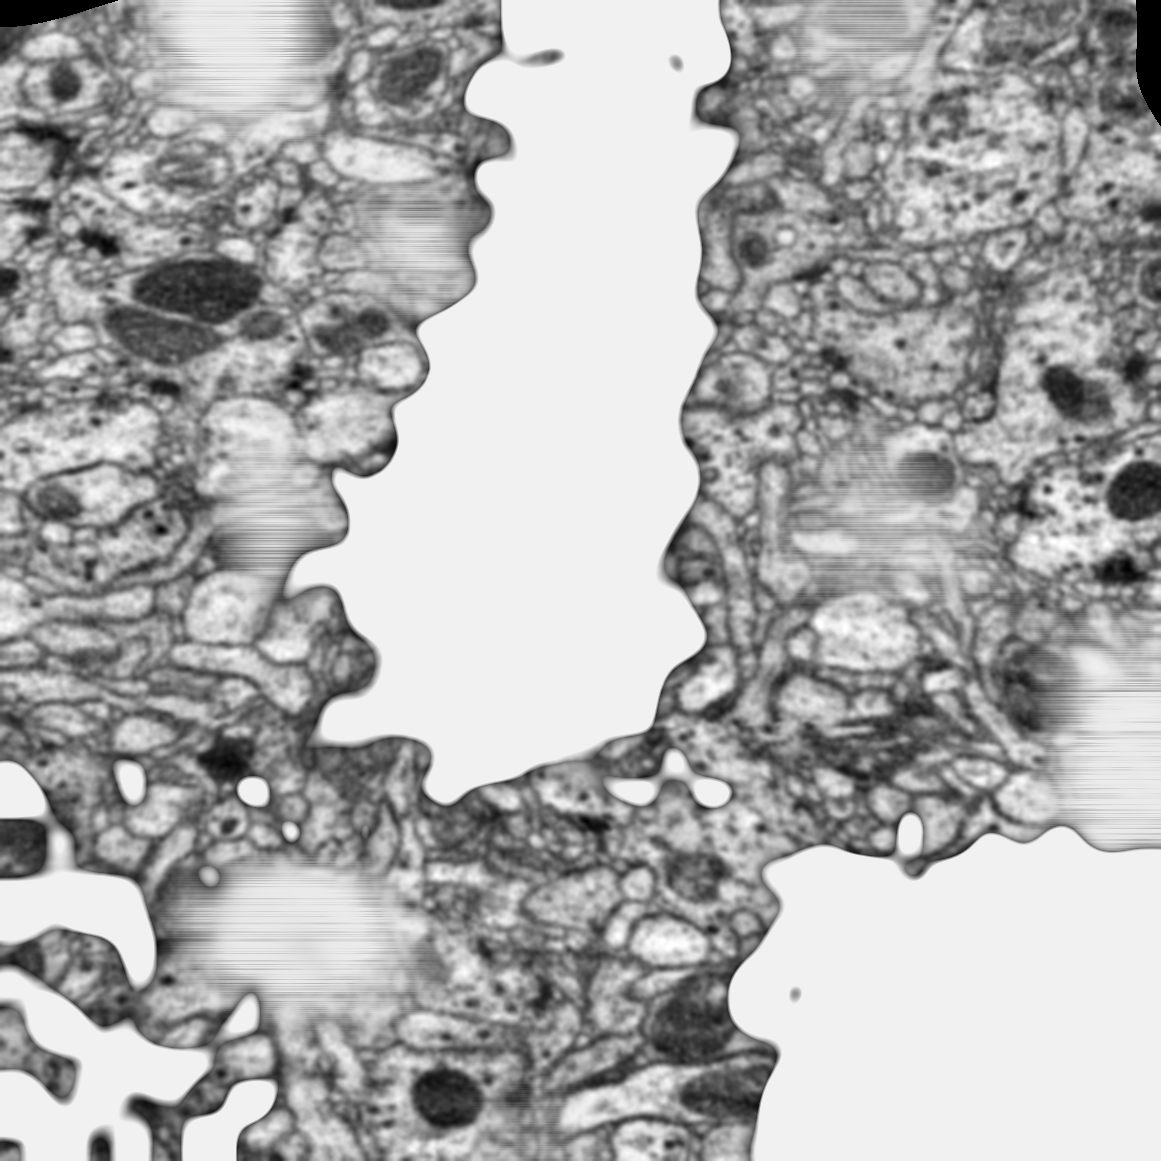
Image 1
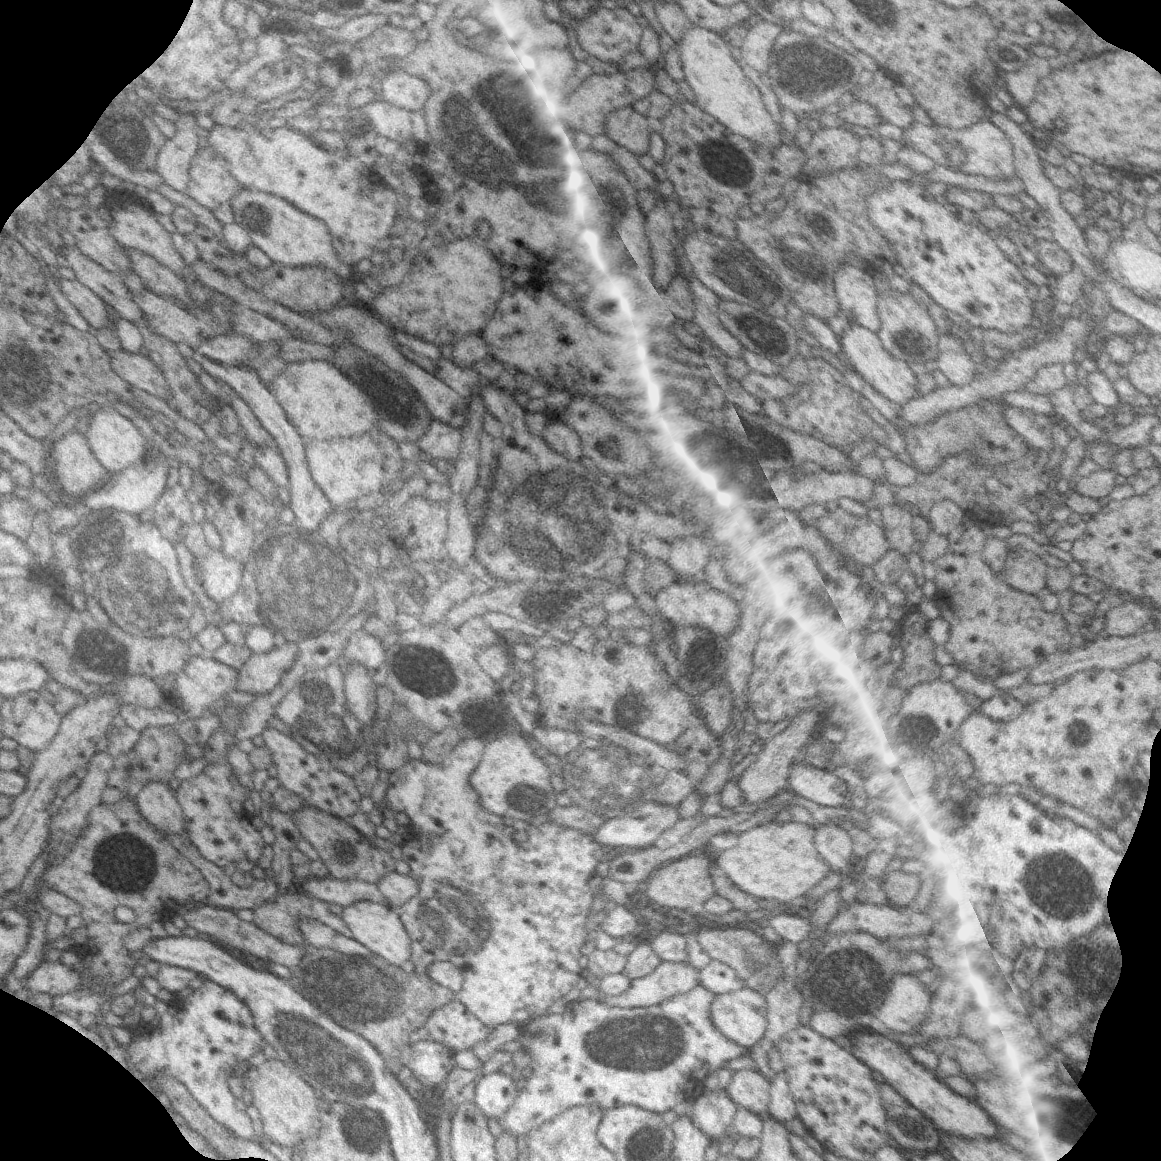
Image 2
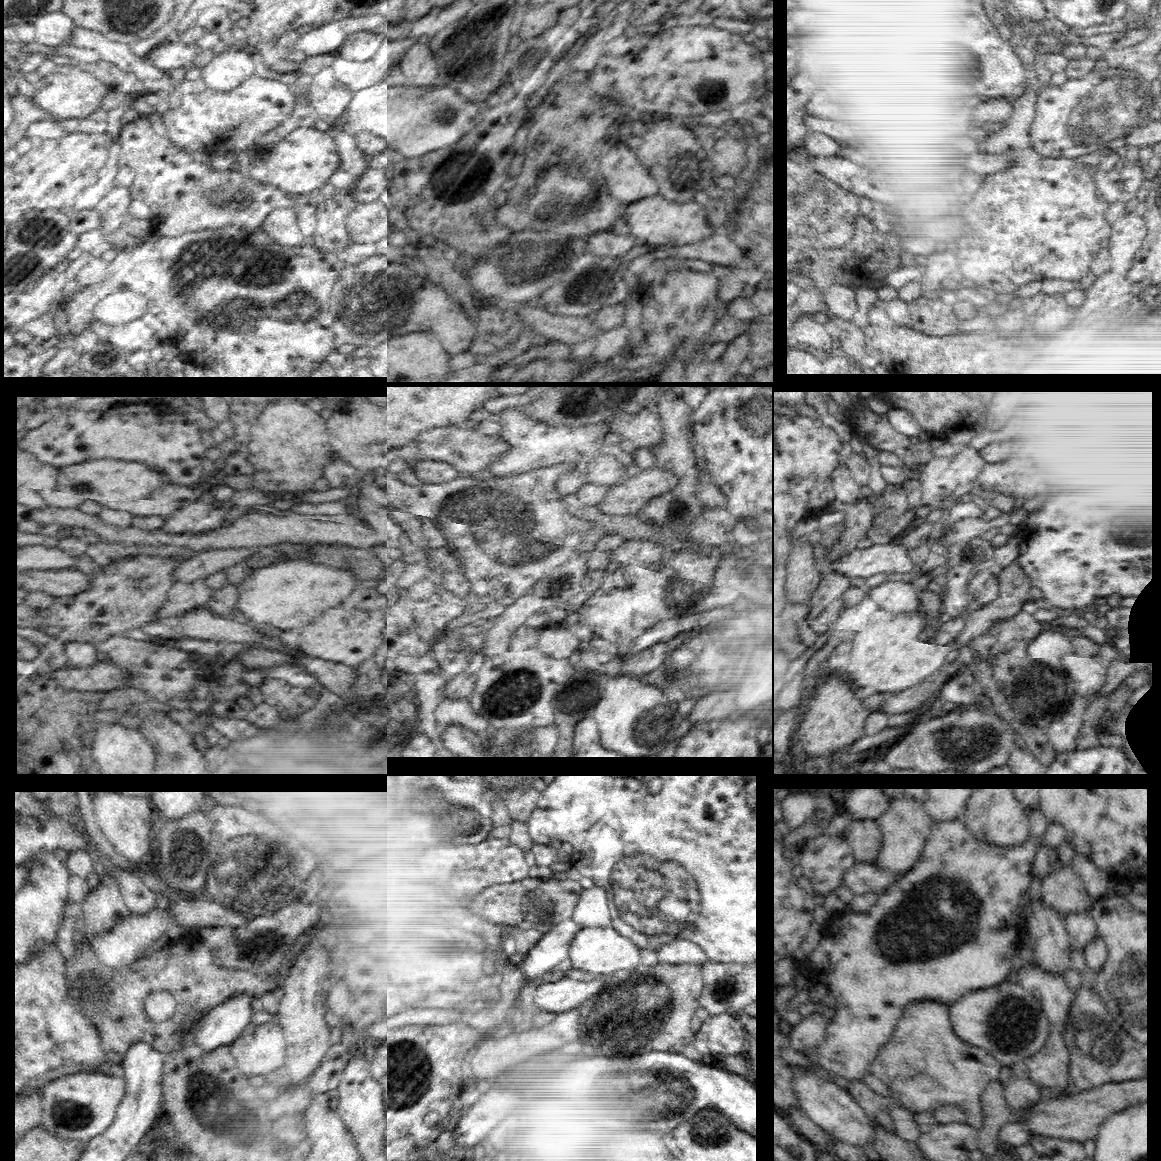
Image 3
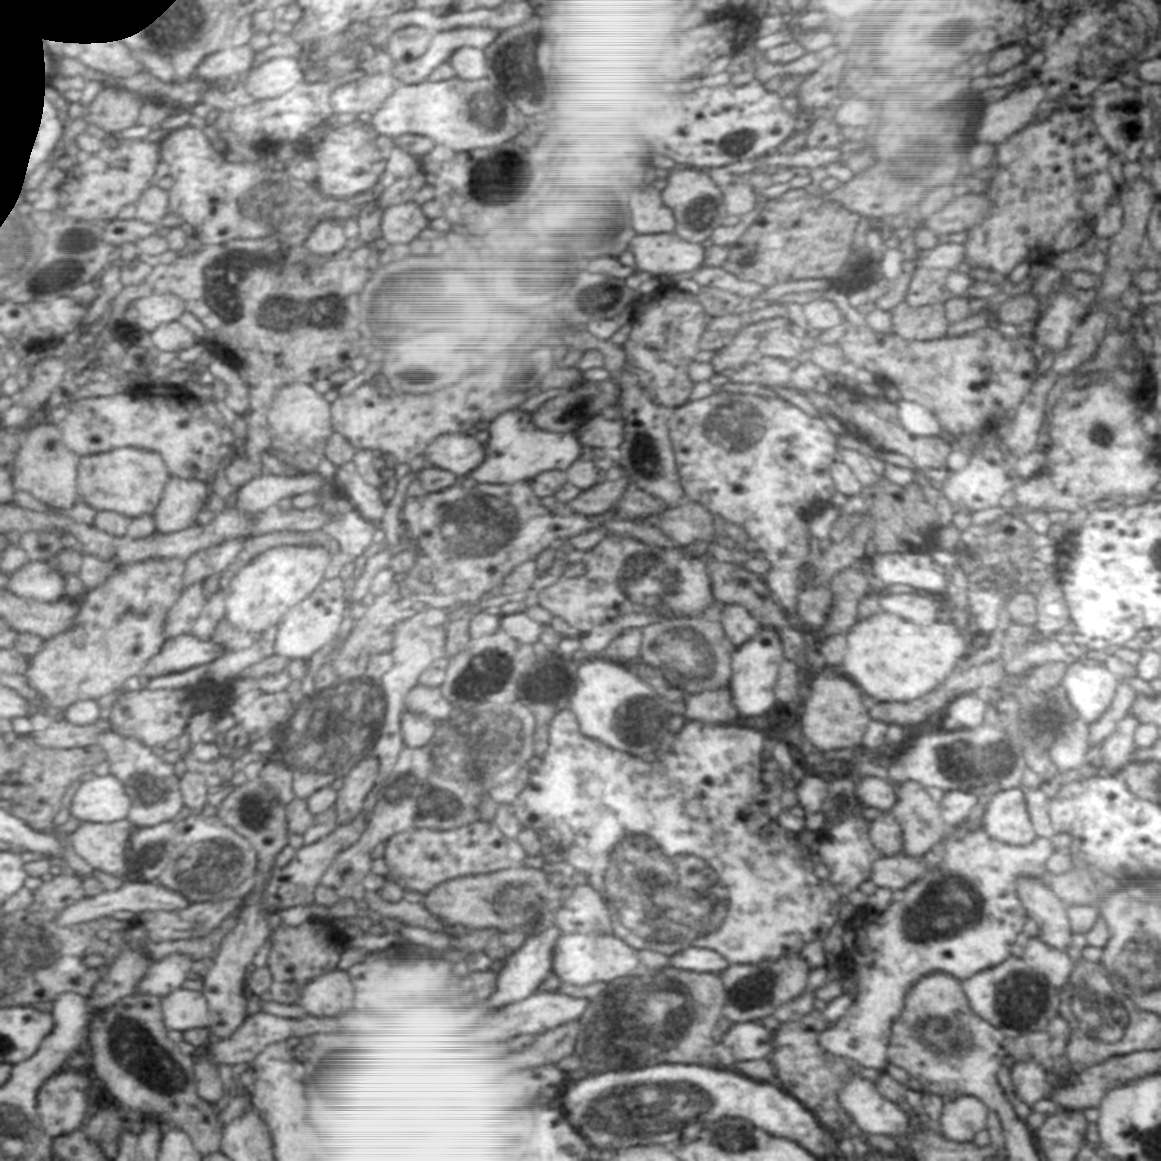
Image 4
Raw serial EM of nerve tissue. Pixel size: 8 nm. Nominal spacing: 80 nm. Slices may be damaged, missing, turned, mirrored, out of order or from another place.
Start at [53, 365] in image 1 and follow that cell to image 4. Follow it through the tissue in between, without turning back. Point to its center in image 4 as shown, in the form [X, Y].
[173, 338]

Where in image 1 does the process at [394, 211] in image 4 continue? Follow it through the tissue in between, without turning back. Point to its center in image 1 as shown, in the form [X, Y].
[342, 253]

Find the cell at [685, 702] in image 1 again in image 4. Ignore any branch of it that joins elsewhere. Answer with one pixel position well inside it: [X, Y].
[755, 669]

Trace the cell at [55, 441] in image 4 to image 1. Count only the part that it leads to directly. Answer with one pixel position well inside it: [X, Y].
[2, 510]

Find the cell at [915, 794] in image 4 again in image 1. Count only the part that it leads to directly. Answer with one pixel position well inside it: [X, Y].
[936, 825]

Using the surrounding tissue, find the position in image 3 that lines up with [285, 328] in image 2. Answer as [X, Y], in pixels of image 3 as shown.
[208, 560]

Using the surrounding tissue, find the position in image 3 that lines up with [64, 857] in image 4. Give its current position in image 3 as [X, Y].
[95, 849]

